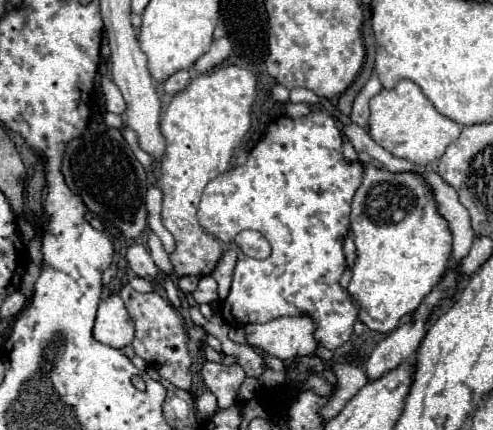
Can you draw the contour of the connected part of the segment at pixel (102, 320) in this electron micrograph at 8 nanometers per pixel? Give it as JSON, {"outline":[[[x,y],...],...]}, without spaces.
{"outline":[[[110,295],[108,299],[100,301],[94,325],[94,339],[114,349],[122,349],[132,343],[134,321],[130,321],[124,301],[118,295]]]}

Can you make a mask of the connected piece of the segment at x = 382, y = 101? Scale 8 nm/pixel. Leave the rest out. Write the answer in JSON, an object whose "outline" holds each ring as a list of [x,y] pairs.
{"outline":[[[402,79],[392,89],[382,89],[370,99],[370,137],[394,157],[406,159],[414,165],[424,167],[438,161],[446,147],[460,137],[460,133],[462,127],[440,115],[422,89],[410,79]]]}

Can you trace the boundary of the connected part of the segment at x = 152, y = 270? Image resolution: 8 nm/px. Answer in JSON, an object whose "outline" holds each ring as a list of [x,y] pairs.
{"outline":[[[134,243],[128,247],[126,251],[126,259],[128,259],[128,265],[130,269],[138,275],[138,277],[144,277],[144,279],[154,279],[156,273],[158,273],[158,267],[154,265],[148,249],[140,243]]]}

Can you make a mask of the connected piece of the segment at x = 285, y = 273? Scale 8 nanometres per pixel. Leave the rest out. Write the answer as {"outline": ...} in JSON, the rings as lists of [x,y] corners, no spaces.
{"outline":[[[312,111],[308,117],[298,117],[298,119],[290,119],[290,117],[280,117],[278,121],[274,121],[270,127],[268,127],[268,133],[264,135],[264,139],[250,151],[248,155],[248,161],[232,171],[226,171],[222,175],[218,175],[216,179],[212,179],[204,193],[202,193],[202,201],[200,201],[200,209],[198,209],[198,219],[200,219],[200,225],[206,229],[206,233],[218,237],[218,239],[234,239],[240,231],[244,229],[254,229],[254,231],[260,231],[268,243],[272,245],[272,255],[264,261],[258,261],[258,259],[252,259],[248,255],[244,255],[242,251],[238,251],[238,263],[236,263],[236,271],[234,271],[234,281],[232,281],[232,289],[230,289],[230,295],[226,297],[224,301],[224,319],[226,321],[236,321],[236,325],[248,325],[248,323],[268,323],[272,321],[274,317],[292,317],[292,315],[300,315],[300,313],[308,313],[314,321],[316,321],[316,341],[334,351],[338,347],[342,347],[344,343],[348,343],[354,335],[354,321],[358,319],[358,309],[356,305],[352,303],[352,299],[348,297],[346,291],[342,291],[338,279],[342,277],[344,269],[346,269],[346,257],[344,257],[344,237],[346,233],[350,231],[350,221],[348,221],[348,215],[350,215],[350,203],[352,203],[352,197],[356,193],[356,189],[360,187],[360,181],[362,181],[362,163],[360,161],[354,161],[354,163],[348,163],[344,157],[342,157],[342,135],[340,135],[340,129],[336,127],[336,121],[328,115],[328,113],[322,113],[322,111]]]}

